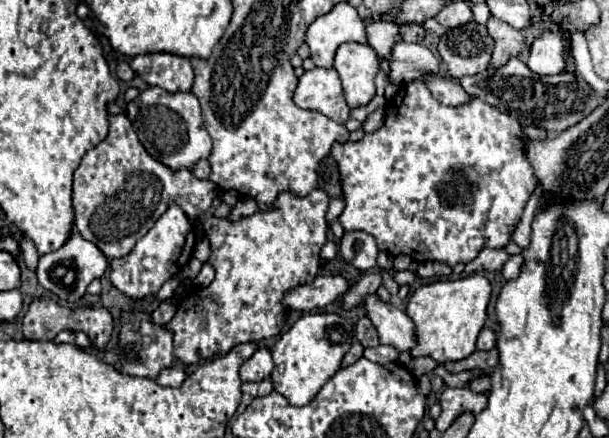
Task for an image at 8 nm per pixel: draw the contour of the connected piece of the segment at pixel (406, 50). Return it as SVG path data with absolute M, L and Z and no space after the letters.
M407 41L393 47L393 59L389 63L391 63L391 81L397 85L423 79L421 75L427 71L431 73L439 71L437 55L433 55L427 47L419 43Z

